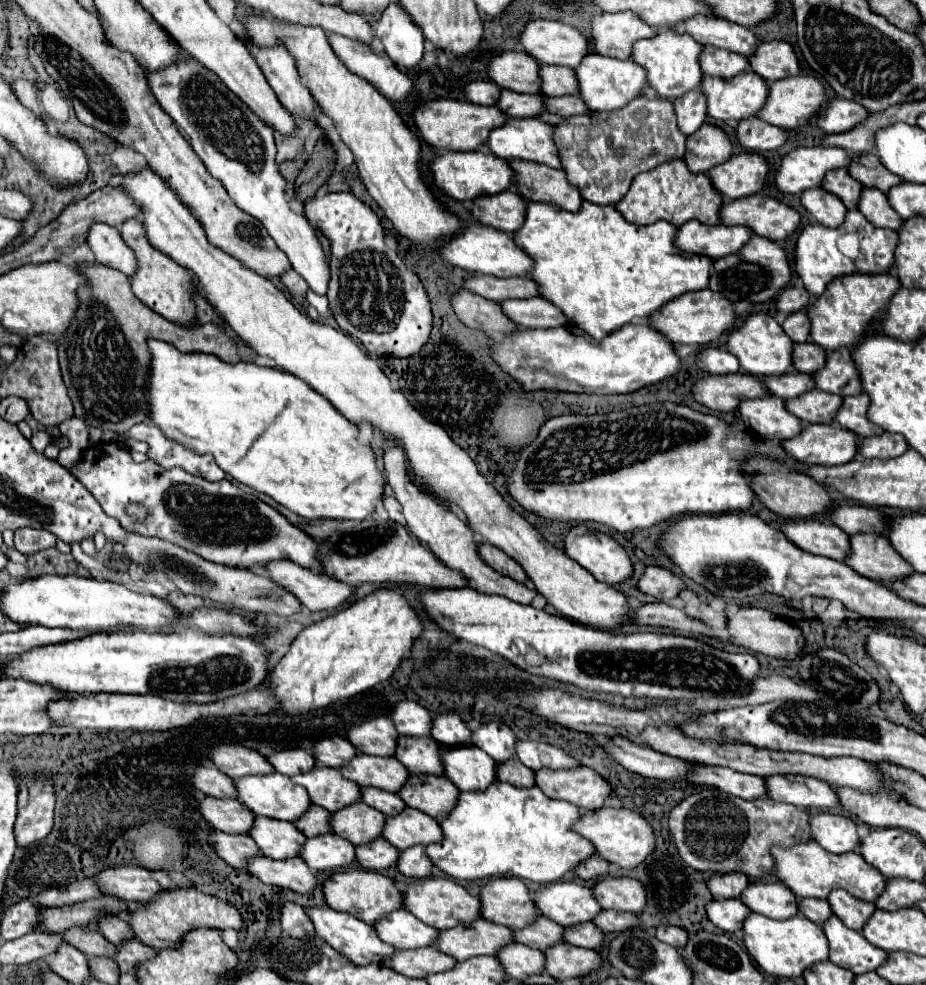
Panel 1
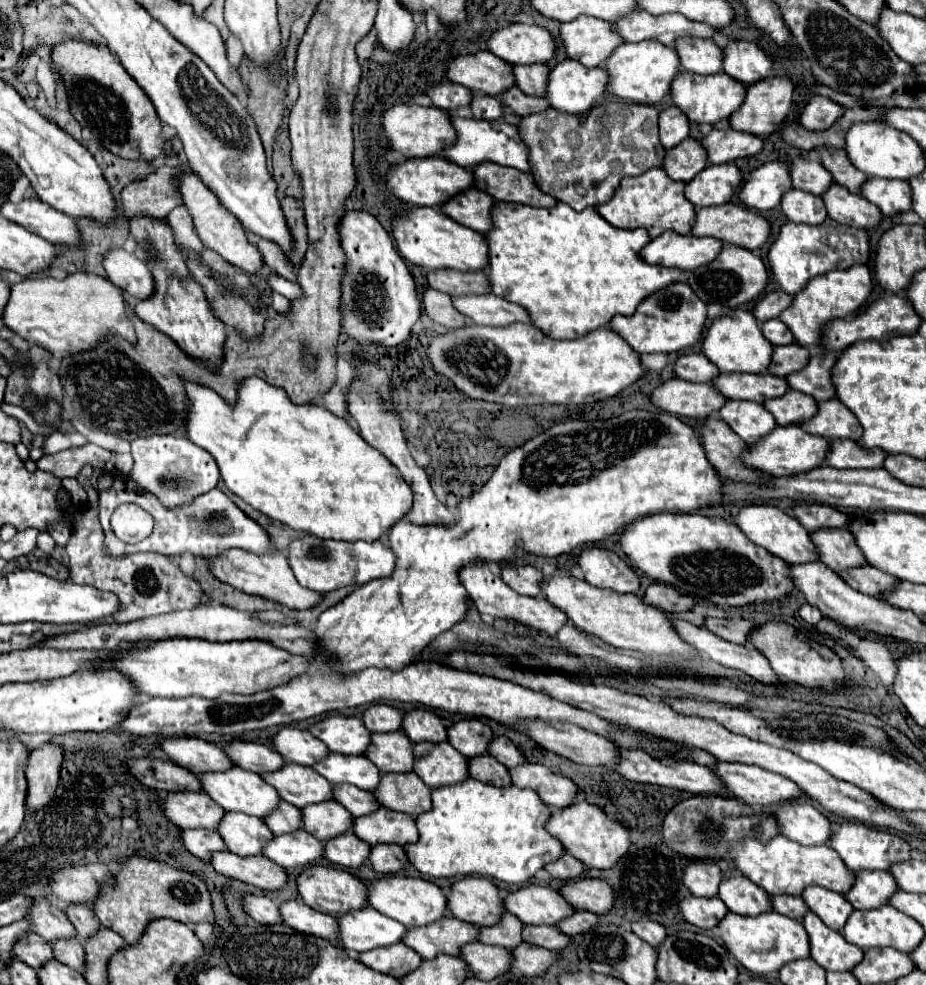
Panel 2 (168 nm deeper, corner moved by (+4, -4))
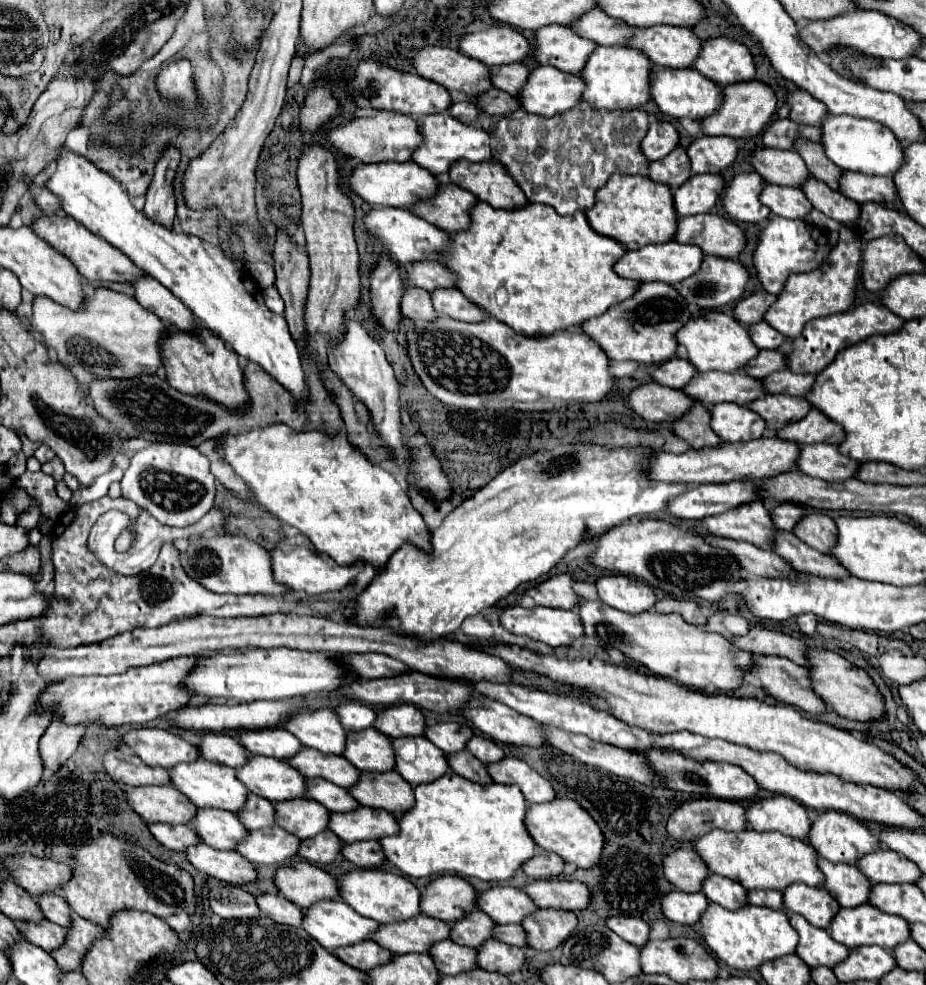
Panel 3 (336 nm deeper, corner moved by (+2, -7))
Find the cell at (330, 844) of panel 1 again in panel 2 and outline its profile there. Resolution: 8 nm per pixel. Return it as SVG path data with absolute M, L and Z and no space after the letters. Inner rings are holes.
M300 830L290 832L288 836L274 836L272 842L266 844L262 856L276 862L278 866L290 868L306 868L324 854L324 844L316 840L312 834Z

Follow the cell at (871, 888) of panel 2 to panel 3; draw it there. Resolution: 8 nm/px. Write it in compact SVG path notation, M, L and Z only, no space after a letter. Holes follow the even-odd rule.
M826 859L818 861L822 873L826 875L824 889L842 905L842 907L858 907L864 905L870 899L872 883L866 879L866 875L846 863L830 863Z

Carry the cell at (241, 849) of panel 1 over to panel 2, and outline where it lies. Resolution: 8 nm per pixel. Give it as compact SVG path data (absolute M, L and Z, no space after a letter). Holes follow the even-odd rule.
M180 830L180 840L184 844L184 848L188 848L188 852L192 852L194 856L208 860L212 852L216 850L226 850L224 842L220 838L218 832L214 830Z

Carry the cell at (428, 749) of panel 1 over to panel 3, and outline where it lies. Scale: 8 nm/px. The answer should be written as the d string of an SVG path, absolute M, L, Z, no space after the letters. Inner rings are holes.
M376 729L350 733L346 741L346 755L360 771L392 771L394 769L394 747L392 739Z

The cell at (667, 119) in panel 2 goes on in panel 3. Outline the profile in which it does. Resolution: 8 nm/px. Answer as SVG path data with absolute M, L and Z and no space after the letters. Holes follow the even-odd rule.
M652 119L648 135L642 141L642 151L650 161L656 161L666 157L670 151L674 151L678 147L678 141L680 135L672 123Z

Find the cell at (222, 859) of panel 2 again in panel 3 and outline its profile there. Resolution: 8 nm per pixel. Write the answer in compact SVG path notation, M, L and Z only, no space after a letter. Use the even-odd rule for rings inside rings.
M198 843L194 847L188 847L186 855L198 871L216 877L224 883L242 887L258 879L256 867L248 859L244 859L238 851L218 851L206 843Z

